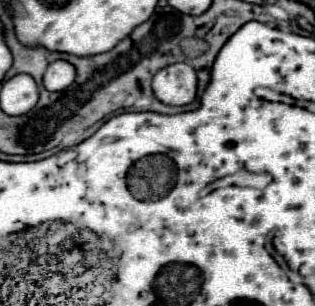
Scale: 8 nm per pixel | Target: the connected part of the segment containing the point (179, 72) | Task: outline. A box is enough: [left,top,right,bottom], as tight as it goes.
[154,64,196,106]

